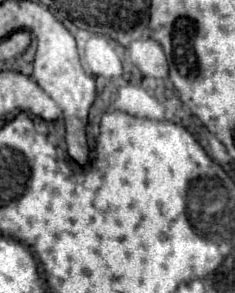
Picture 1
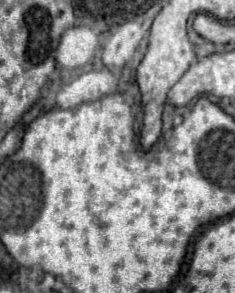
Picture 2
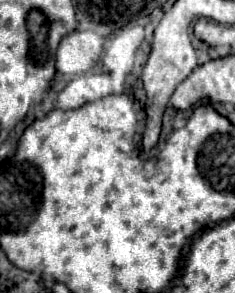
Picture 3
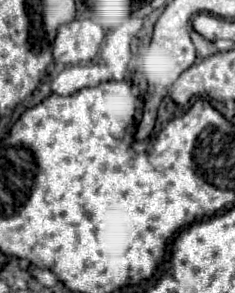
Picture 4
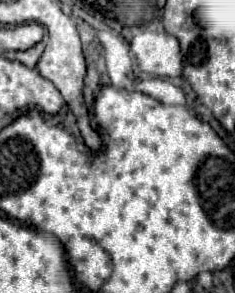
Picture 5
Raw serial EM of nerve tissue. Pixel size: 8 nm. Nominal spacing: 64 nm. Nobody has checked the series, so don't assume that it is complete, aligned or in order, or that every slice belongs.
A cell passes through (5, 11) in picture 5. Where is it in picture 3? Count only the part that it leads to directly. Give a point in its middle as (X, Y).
(172, 58)

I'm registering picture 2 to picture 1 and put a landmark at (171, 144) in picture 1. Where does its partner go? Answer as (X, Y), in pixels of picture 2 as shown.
(58, 133)

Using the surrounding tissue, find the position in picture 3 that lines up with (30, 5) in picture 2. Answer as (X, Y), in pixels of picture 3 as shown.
(32, 8)

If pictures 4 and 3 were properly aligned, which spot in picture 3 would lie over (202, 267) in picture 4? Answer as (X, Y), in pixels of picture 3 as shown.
(210, 274)

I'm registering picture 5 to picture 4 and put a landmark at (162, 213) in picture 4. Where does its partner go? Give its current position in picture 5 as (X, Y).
(66, 222)

